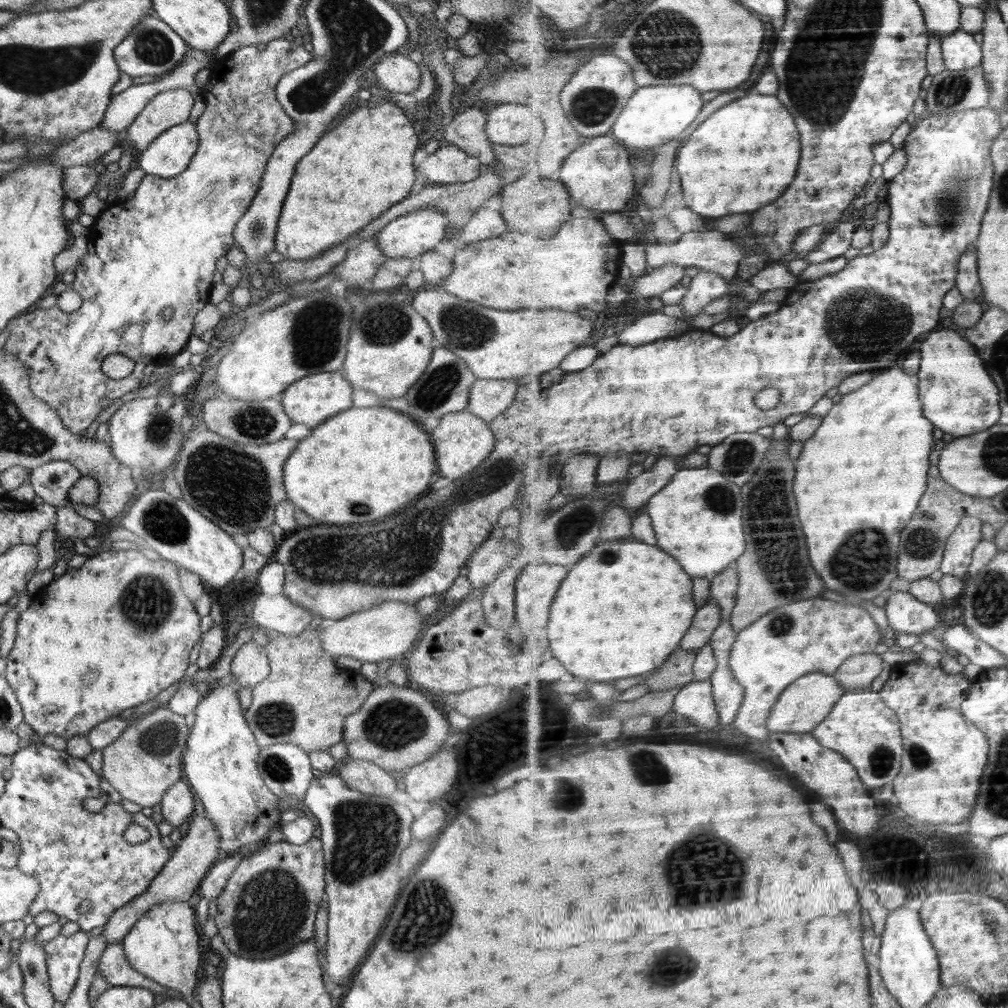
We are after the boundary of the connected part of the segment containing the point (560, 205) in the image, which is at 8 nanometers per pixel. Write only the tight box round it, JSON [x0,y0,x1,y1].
[493,172,572,238]

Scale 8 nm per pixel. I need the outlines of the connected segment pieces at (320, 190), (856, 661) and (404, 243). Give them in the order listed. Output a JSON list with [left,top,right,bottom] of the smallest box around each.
[[275,82,418,260],[834,653,885,690],[377,209,450,261]]

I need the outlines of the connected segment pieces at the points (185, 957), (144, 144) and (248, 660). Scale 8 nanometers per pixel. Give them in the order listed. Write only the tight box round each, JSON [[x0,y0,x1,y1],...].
[[121,901,200,1000],[121,89,194,153],[230,641,271,689]]

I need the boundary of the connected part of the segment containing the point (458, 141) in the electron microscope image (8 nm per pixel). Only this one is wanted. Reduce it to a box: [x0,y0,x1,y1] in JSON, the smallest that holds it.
[437,108,497,166]

